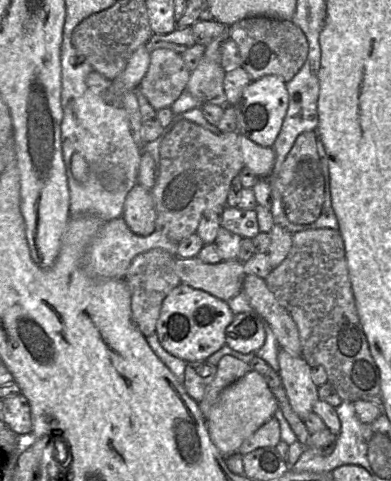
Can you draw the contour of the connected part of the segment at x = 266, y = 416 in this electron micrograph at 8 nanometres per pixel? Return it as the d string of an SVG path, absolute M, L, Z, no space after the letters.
M251 370L221 392L204 418L212 443L222 456L231 456L238 453L237 450L244 440L273 417L277 409L279 404L265 378Z

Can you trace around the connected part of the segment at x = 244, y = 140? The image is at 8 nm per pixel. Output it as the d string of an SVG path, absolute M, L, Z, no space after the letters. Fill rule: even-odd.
M239 134L239 144L244 166L259 178L268 178L275 164L273 148L260 146L242 134Z

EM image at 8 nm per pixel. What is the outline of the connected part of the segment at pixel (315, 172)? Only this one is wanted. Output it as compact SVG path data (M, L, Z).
M315 131L303 132L296 138L277 174L275 186L282 195L284 211L291 223L310 224L318 219L327 192L330 194L330 178L323 175Z

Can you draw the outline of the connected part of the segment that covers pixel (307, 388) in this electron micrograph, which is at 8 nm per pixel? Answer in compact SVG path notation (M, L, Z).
M279 347L279 371L290 406L304 420L311 412L318 397L318 386L313 382L311 366L302 356L293 356Z

